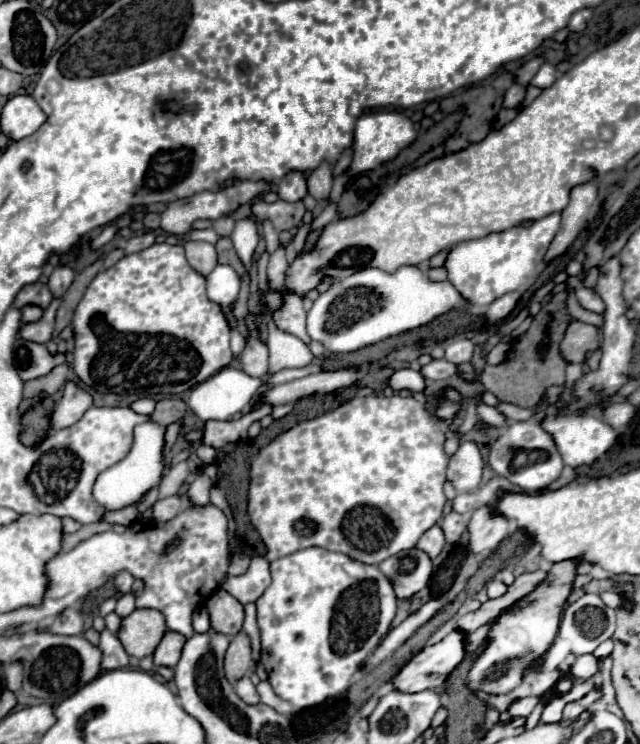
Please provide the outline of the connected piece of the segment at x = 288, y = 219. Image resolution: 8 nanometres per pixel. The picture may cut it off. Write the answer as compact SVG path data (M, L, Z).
M260 200L252 204L252 220L270 220L272 226L282 232L282 230L290 230L294 226L300 224L302 216L304 216L304 204L302 202L284 202L284 200L276 200L272 204Z

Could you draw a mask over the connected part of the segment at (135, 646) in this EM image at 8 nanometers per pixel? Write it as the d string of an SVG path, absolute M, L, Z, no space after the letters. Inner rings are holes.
M136 608L122 620L118 638L126 648L128 656L144 658L154 654L164 632L166 632L166 622L158 610Z

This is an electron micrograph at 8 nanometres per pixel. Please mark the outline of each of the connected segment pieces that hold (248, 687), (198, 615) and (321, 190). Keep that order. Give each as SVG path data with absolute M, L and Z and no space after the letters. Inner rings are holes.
M244 676L242 680L238 680L236 684L236 694L240 696L240 700L244 700L246 704L260 704L260 696L256 692L256 686L250 682L248 676Z
M206 606L198 607L194 611L193 627L198 633L207 632L210 629L210 619Z
M322 162L312 174L308 176L308 194L316 200L326 200L332 188L332 166Z

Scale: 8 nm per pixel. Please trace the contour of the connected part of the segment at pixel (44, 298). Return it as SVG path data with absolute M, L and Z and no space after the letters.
M28 284L26 288L22 288L14 300L14 308L22 310L26 304L34 304L40 306L44 310L44 306L50 304L50 290L46 288L46 284Z

